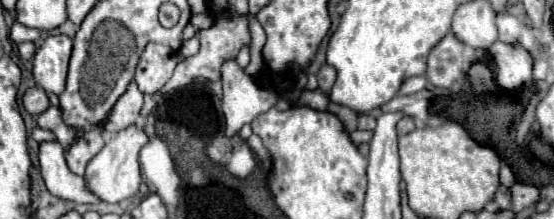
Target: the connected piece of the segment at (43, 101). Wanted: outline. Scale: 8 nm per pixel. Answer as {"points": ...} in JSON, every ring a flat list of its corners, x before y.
{"points":[[33,87,27,89,23,95,23,107,27,113,31,113,33,117,37,117,39,113,43,113,49,107,49,99,47,93,41,87]]}

